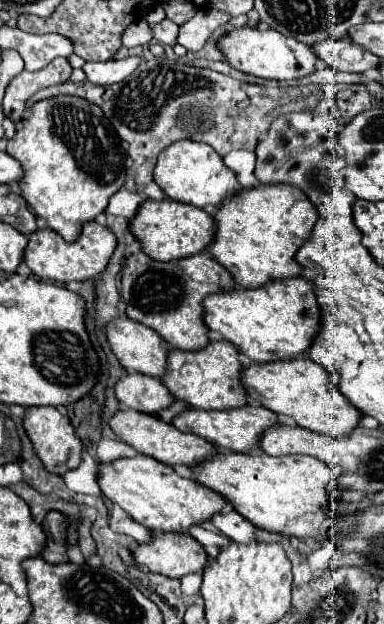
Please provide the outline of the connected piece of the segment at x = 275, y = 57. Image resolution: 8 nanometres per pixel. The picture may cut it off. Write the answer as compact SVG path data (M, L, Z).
M241 28L241 30L233 30L229 34L225 34L219 40L219 48L225 52L227 62L245 72L245 74L253 74L259 78L269 78L269 80L295 80L295 78L303 78L315 72L315 64L317 64L317 54L311 50L311 46L297 42L289 36L283 36L277 30L267 30L261 32L257 28Z

